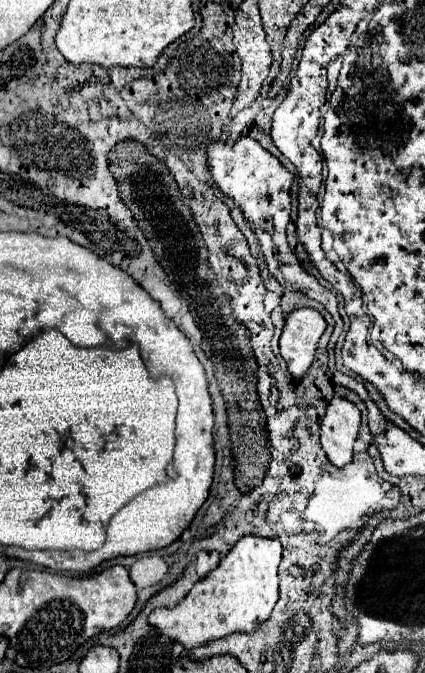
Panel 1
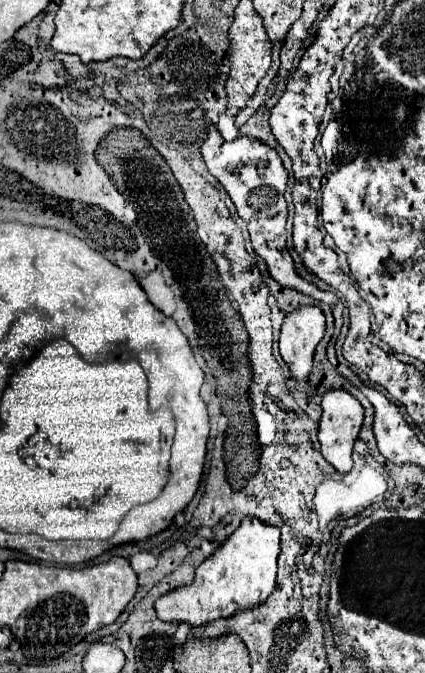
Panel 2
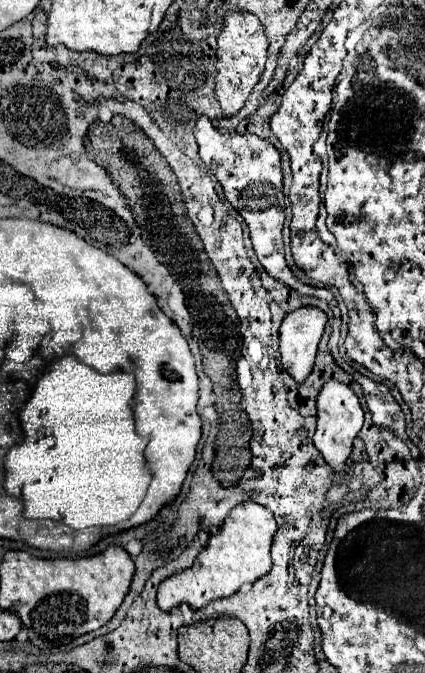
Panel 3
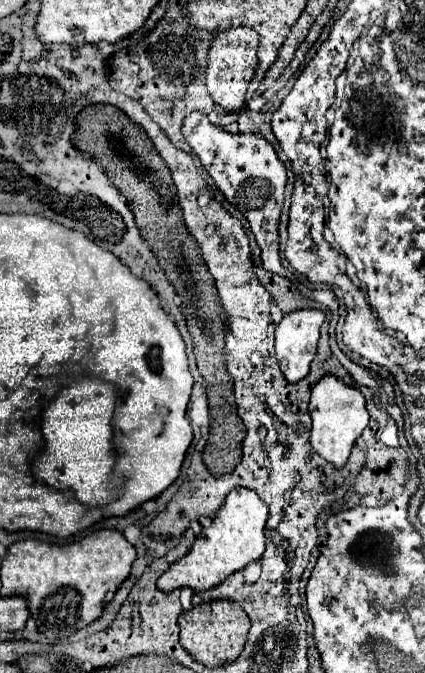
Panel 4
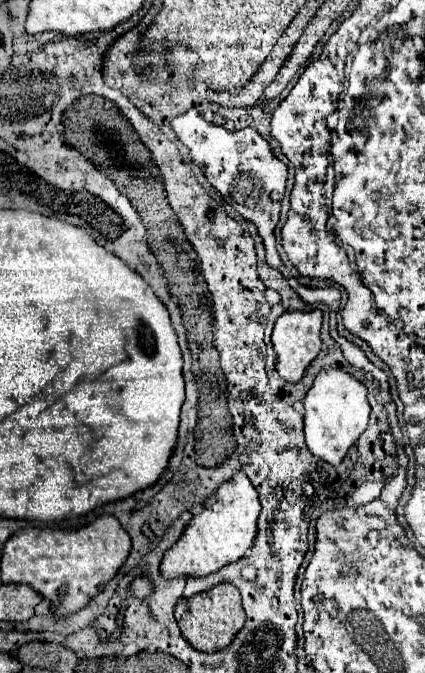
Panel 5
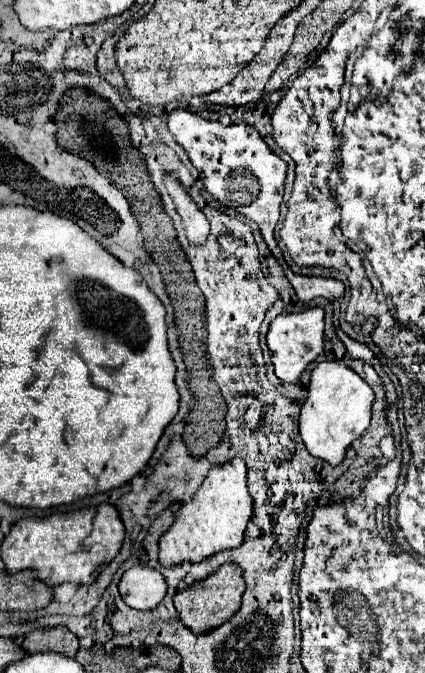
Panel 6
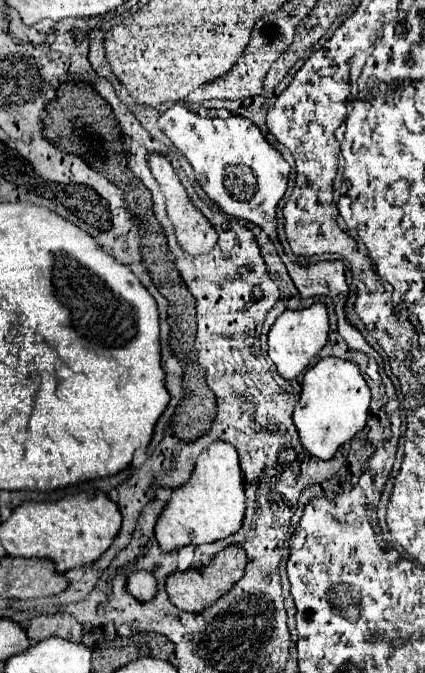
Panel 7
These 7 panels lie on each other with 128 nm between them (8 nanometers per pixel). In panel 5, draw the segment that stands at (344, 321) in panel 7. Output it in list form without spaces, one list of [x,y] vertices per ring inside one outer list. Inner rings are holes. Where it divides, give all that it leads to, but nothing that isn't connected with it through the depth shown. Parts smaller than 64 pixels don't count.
[[[336,340],[336,342],[342,346],[344,358],[346,358],[352,366],[356,366],[356,368],[360,368],[360,370],[364,370],[364,372],[374,370],[374,364],[366,358],[366,354],[364,354],[364,350],[362,350],[360,346],[356,346],[356,344],[350,342],[350,340]]]

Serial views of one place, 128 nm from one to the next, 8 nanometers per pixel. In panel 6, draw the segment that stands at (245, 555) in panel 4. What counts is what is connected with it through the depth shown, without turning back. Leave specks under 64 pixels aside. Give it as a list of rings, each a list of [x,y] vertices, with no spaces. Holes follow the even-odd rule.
[[[232,458],[228,462],[214,464],[210,468],[208,476],[204,478],[204,482],[200,484],[200,488],[194,492],[192,500],[180,504],[172,526],[160,538],[160,564],[174,566],[174,564],[182,564],[184,560],[200,562],[200,560],[212,556],[214,552],[240,546],[244,540],[244,530],[246,530],[246,524],[250,518],[252,518],[252,496],[246,488],[246,464],[244,464],[244,460]]]

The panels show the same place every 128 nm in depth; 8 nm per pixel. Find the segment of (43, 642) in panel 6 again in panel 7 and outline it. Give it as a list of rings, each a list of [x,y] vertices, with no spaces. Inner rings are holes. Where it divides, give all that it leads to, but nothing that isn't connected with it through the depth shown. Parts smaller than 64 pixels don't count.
[[[64,612],[40,614],[30,620],[28,638],[38,642],[38,640],[44,640],[50,636],[60,636],[60,638],[78,642],[82,638],[82,630],[84,630],[84,626],[72,614],[64,614]]]

